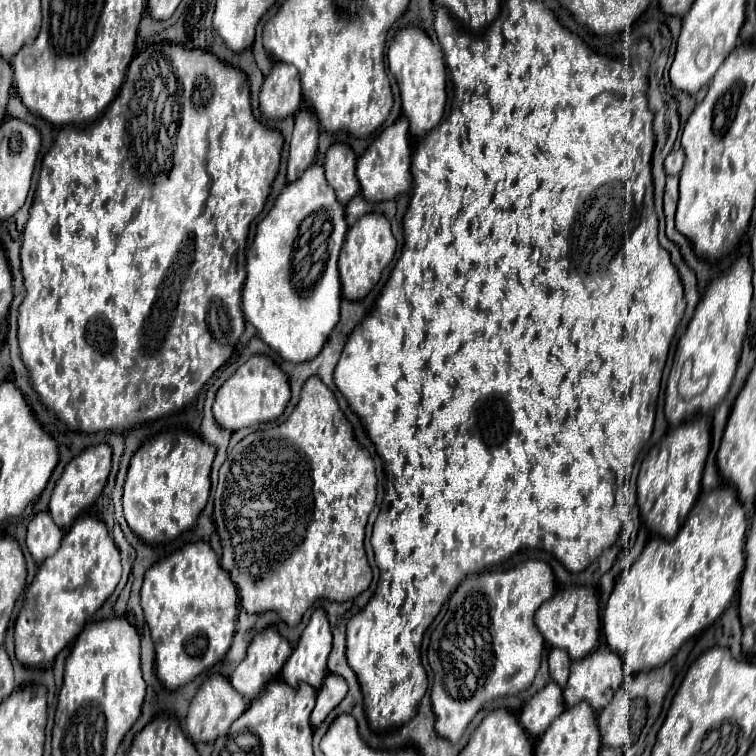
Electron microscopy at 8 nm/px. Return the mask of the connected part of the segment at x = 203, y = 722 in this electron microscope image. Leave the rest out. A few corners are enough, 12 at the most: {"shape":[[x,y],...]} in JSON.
{"shape":[[222,675],[208,677],[190,701],[186,731],[214,743],[246,711]]}

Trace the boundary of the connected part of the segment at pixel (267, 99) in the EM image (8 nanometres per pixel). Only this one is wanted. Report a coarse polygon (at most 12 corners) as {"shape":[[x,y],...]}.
{"shape":[[274,63],[260,91],[260,111],[286,119],[300,107],[296,67]]}

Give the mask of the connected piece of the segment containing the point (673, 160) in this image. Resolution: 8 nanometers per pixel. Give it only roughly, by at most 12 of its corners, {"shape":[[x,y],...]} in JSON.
{"shape":[[672,151],[664,161],[668,175],[680,175],[684,151]]}

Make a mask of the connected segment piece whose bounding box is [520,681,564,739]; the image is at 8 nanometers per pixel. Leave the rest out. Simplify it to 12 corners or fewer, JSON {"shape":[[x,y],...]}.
{"shape":[[550,681],[524,705],[520,723],[538,739],[562,711]]}

